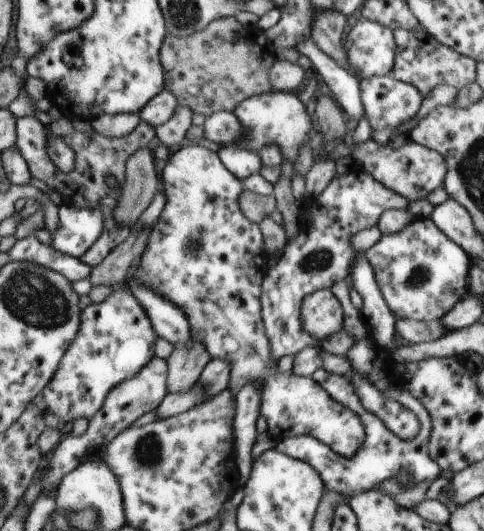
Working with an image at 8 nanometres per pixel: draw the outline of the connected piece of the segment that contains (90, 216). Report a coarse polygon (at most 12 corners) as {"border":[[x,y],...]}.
{"border":[[59,205],[51,247],[77,259],[97,245],[105,216]]}

